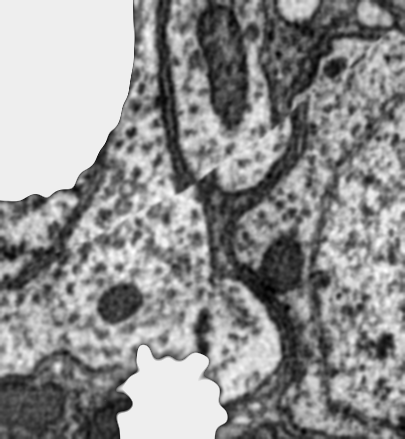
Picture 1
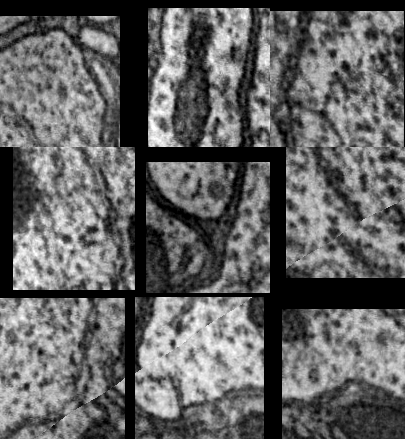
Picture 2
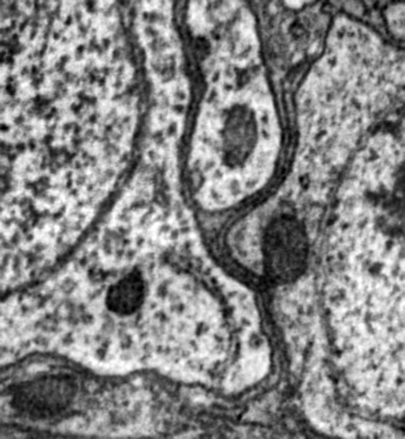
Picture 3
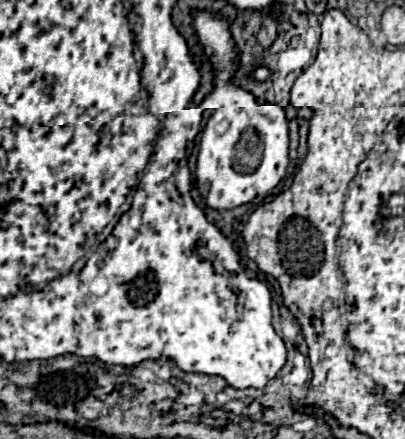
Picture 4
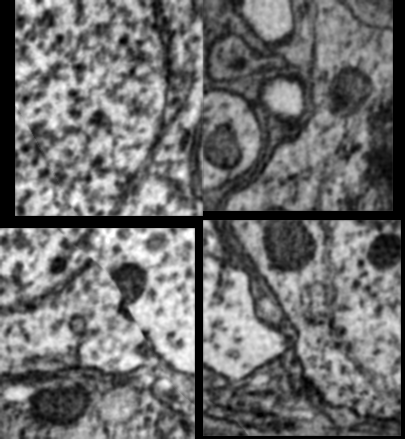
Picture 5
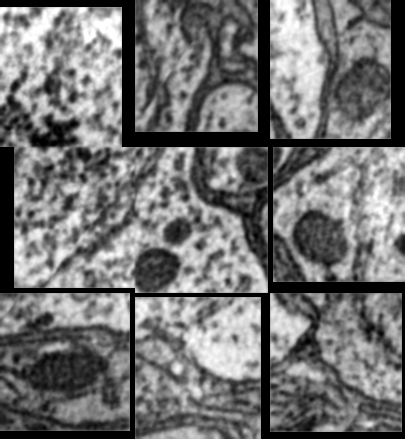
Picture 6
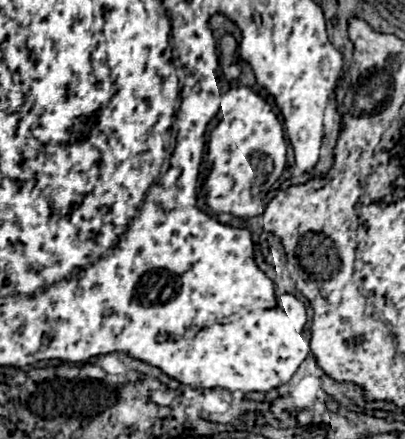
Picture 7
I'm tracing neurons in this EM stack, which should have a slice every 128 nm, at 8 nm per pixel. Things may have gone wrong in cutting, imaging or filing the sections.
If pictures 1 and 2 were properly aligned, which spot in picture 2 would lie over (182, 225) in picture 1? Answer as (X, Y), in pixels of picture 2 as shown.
(254, 240)

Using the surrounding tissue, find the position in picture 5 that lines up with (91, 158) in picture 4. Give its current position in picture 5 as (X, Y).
(88, 147)

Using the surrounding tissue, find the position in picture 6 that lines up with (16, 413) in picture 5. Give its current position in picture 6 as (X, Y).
(18, 379)

